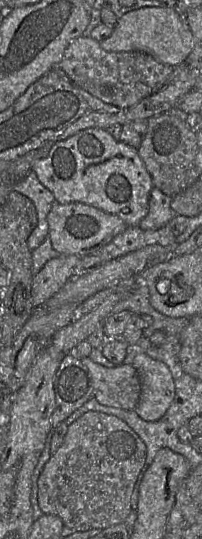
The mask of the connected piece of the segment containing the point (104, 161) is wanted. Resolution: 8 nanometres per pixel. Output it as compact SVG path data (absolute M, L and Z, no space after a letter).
M88 128L67 139L55 142L48 155L36 160L31 170L35 172L39 181L53 193L56 202L60 204L91 205L118 216L127 227L138 225L148 213L150 191L154 187L151 175L140 158L138 149L116 140L106 129Z

